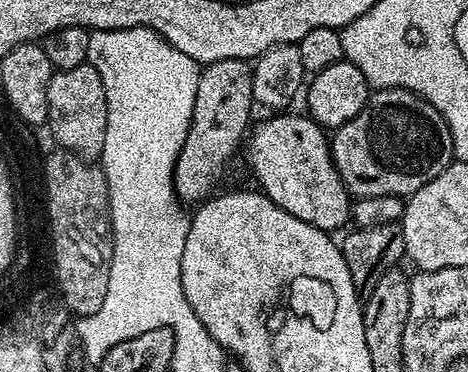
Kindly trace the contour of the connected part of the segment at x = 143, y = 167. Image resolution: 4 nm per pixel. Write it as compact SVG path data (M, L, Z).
M118 28L92 31L87 63L91 64L105 86L107 125L101 167L109 190L111 210L123 210L127 218L111 218L111 222L129 222L131 238L143 234L189 234L191 216L175 194L175 163L181 154L185 134L193 118L193 102L197 98L200 65L189 54L181 54L152 28Z

